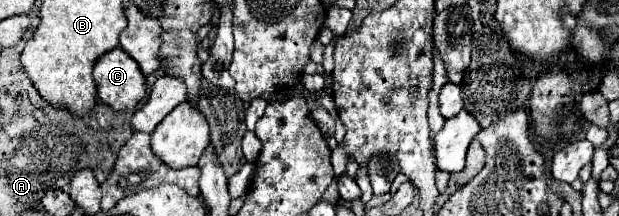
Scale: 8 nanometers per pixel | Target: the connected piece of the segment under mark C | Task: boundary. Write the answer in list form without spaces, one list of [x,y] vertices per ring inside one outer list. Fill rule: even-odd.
[[[121,48],[103,54],[93,76],[101,102],[113,110],[131,110],[145,96],[145,76],[139,64]]]

